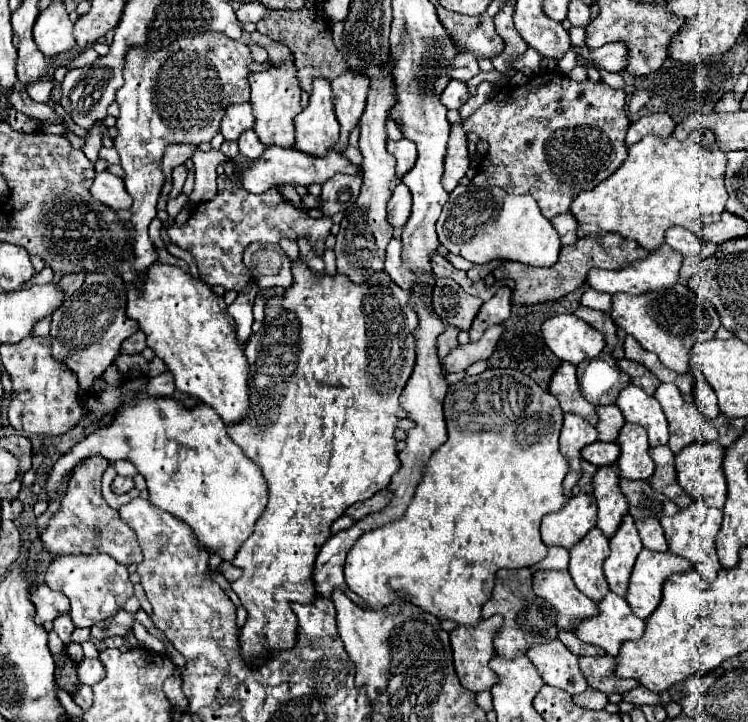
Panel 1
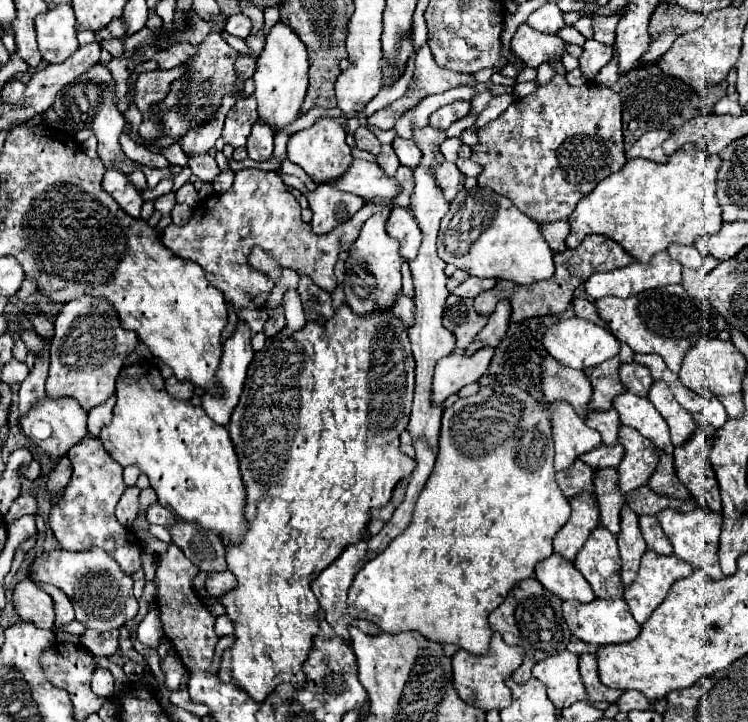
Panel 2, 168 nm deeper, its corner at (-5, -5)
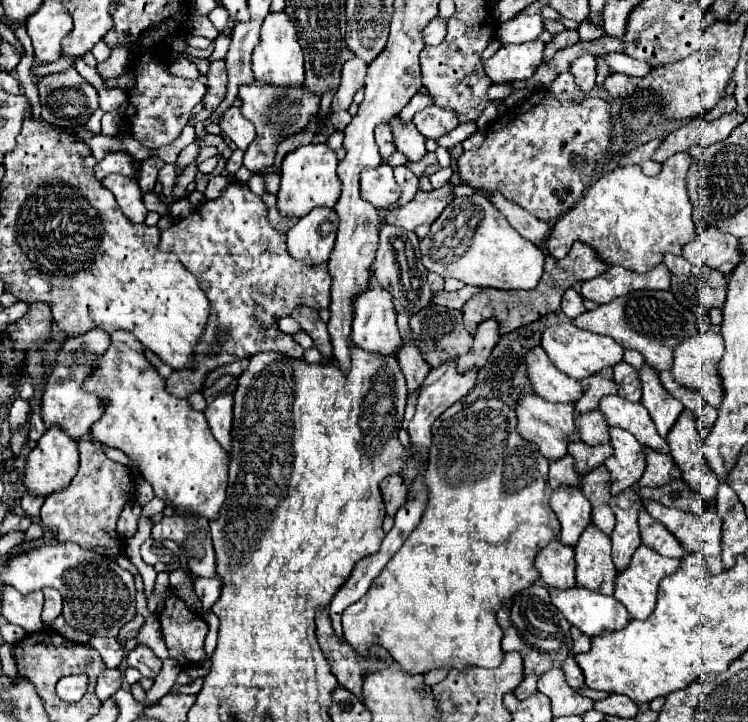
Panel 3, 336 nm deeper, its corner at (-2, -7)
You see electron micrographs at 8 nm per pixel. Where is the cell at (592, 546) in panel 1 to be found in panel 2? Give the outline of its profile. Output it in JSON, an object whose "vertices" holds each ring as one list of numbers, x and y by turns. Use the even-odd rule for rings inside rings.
{"vertices":[[597,526,591,532,589,540,575,558,575,568,591,584,597,598,623,598,625,586,621,582,621,560,617,552,617,540,607,528]]}

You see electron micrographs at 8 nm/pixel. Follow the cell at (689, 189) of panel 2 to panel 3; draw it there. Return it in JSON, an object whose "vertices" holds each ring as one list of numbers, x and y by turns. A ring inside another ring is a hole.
{"vertices":[[674,154,662,164,662,172,658,176,646,176,638,166,620,166,610,174,602,176,596,184,592,184,582,200,570,208,554,226,548,236,546,250,554,258,564,258,576,240,590,244,596,254,608,262,610,266,626,266,636,272,648,272,654,264,660,264,666,252,682,254,682,246,696,238,696,226,692,220,692,202,686,188,686,172,694,158,684,154]]}

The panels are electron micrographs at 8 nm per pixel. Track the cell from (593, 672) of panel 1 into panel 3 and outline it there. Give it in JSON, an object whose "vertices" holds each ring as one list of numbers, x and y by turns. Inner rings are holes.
{"vertices":[[570,654,570,656,566,658,566,662,562,664,562,670,564,670,564,674,566,674,566,682,568,682,570,686,574,686,574,690,578,690,578,694,588,696,588,698,592,698,592,700,602,700,602,698,608,696,606,692,590,690,590,688,586,686,584,674,582,674,582,670,580,670,580,666,578,666,578,662,576,662,576,658,574,658,572,654]]}

